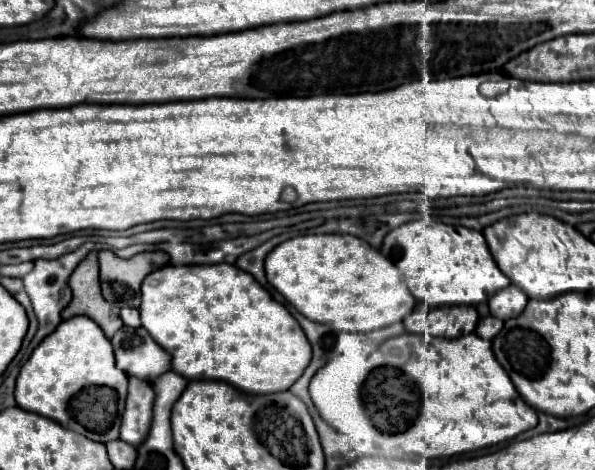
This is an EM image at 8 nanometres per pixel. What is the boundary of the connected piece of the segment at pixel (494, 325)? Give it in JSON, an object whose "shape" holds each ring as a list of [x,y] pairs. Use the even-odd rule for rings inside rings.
{"shape":[[[485,316],[485,318],[479,320],[479,326],[477,326],[475,332],[477,332],[481,338],[491,340],[495,334],[499,334],[501,326],[503,326],[503,320],[499,320],[499,318],[495,318],[495,316]]]}

